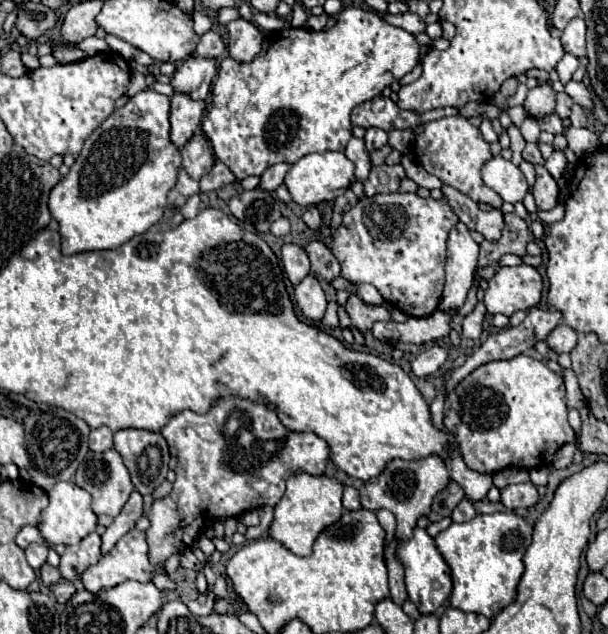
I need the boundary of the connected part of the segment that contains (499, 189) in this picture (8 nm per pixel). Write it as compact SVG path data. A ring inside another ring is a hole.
M492 157L482 167L482 179L508 203L518 203L528 193L528 183L522 171L512 161L506 161L502 157Z

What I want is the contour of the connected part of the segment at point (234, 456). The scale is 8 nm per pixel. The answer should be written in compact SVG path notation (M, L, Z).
M220 397L208 413L196 415L188 409L174 415L170 423L162 429L168 445L178 449L178 465L176 465L176 481L172 493L164 499L156 499L152 511L148 515L150 529L146 531L146 539L150 545L150 561L164 563L172 553L180 553L188 549L202 529L210 527L220 517L238 517L244 511L258 507L274 507L284 493L284 483L292 473L308 471L312 475L324 473L326 461L330 457L330 449L326 441L322 441L314 433L294 433L282 425L276 411L266 403L250 401L244 397Z

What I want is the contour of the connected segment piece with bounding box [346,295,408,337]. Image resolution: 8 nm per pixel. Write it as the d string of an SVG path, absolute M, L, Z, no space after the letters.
M352 295L346 303L346 311L354 323L354 327L360 331L362 337L366 337L370 331L372 331L372 325L376 321L406 321L408 317L400 311L400 309L394 309L394 313L388 313L386 309L382 307L376 307L376 305L366 305L358 295Z

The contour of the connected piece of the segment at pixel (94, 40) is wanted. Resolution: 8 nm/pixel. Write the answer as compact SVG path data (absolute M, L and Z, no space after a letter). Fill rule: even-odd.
M88 37L88 39L84 39L80 45L76 45L76 47L80 47L82 51L86 51L88 55L98 55L98 53L106 53L108 51L108 45L106 45L106 41L104 39L98 39L98 37Z

